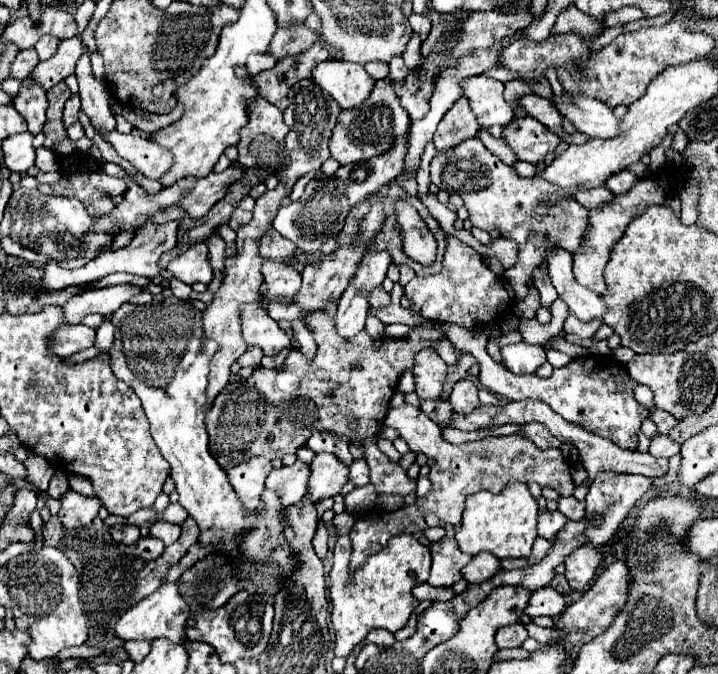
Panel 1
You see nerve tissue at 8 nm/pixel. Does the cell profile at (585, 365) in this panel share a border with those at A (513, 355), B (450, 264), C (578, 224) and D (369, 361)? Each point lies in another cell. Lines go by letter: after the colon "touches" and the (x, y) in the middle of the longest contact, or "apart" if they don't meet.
A: touches (515, 373)
B: touches (465, 326)
C: apart
D: touches (434, 327)

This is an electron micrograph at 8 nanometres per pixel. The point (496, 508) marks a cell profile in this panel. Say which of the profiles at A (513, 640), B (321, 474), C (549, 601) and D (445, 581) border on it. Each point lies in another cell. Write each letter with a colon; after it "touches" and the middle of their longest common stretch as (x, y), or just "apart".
A: apart
B: apart
C: apart
D: touches (460, 549)

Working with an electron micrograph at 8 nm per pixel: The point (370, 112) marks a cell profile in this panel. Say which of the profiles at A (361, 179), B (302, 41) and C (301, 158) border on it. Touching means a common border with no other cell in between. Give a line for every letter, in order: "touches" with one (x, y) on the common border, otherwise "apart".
A: touches (376, 155)
B: apart
C: touches (331, 133)

